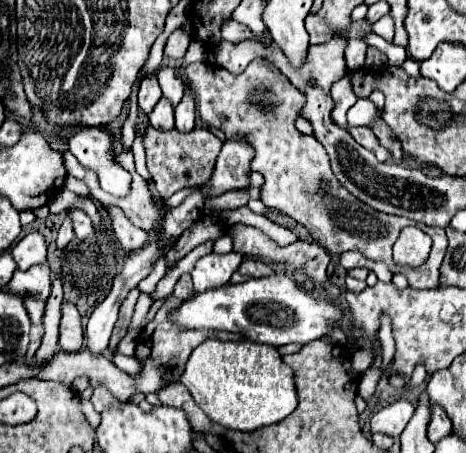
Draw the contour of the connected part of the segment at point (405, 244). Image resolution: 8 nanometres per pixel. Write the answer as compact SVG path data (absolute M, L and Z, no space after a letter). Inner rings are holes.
M417 226L403 228L399 240L393 246L393 258L401 266L421 266L429 256L431 245L431 238Z

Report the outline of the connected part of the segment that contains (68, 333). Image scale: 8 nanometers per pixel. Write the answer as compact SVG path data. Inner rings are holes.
M63 302L59 344L65 352L77 352L83 346L83 324L75 306Z

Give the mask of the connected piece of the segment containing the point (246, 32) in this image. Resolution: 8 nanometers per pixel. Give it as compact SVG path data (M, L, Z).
M235 20L225 22L221 32L223 32L223 38L227 42L245 42L245 40L251 40L253 38L251 30L247 26L239 26L239 22L235 22Z

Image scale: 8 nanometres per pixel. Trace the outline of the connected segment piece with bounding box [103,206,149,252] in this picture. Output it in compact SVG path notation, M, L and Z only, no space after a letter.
M103 206L103 208L107 212L107 216L109 216L111 228L113 228L113 232L115 232L115 236L117 236L123 250L133 252L133 250L139 250L139 246L143 246L147 242L149 234L139 230L137 226L133 226L129 222L129 218L125 218L121 208L117 208L117 206Z

